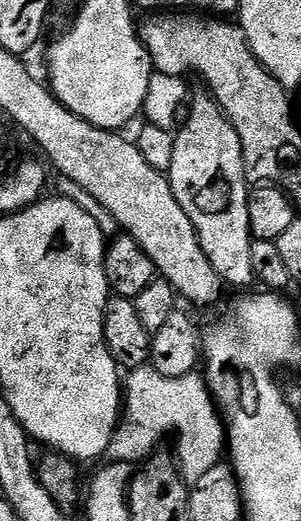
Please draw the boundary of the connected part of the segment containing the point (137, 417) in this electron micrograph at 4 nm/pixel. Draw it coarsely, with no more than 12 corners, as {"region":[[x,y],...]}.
{"region":[[151,365],[126,378],[107,457],[143,462],[178,432],[185,479],[221,463],[226,426],[208,382]]}

